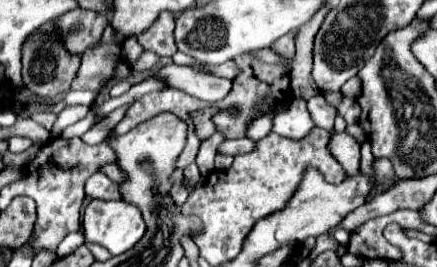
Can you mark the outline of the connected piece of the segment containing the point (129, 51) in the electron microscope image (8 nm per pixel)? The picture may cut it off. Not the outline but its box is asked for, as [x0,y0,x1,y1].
[122,37,144,65]

